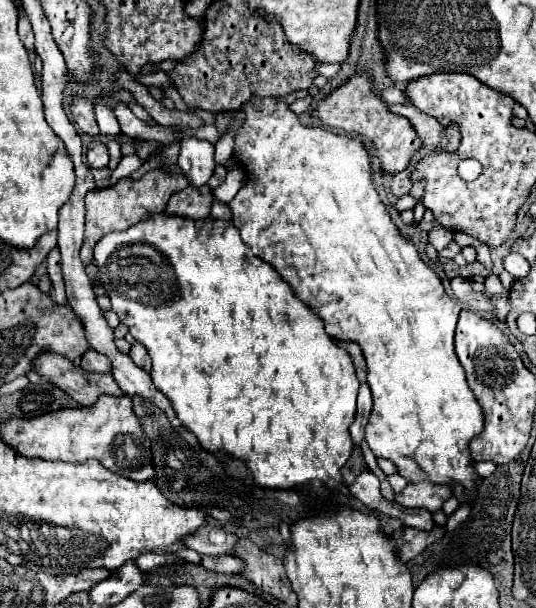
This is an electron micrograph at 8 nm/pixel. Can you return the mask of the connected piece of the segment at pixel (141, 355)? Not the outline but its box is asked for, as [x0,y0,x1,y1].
[129,343,151,371]

